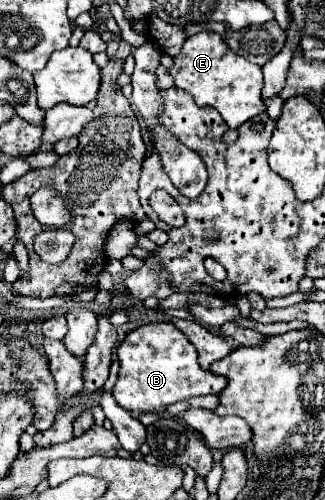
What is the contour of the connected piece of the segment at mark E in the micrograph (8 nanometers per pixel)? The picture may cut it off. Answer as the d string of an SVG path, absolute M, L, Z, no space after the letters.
M205 30L195 36L189 36L183 44L181 54L173 58L171 76L175 78L177 88L183 88L193 94L197 106L215 108L229 128L237 128L239 124L255 118L267 108L261 98L261 68L257 64L251 64L243 56L237 56L215 32Z

